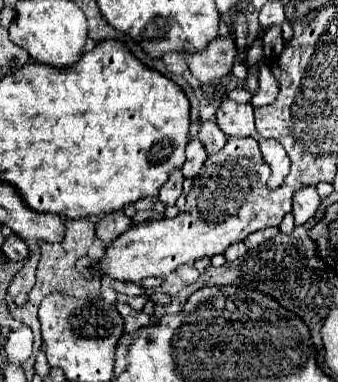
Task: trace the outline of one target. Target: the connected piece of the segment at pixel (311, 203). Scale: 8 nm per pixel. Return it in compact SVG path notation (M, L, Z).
M314 186L300 188L294 194L294 200L292 200L292 214L296 218L296 224L300 226L300 224L308 222L314 216L314 212L316 212L316 208L318 208L320 202L322 202L322 198L318 196L318 192L316 192Z

